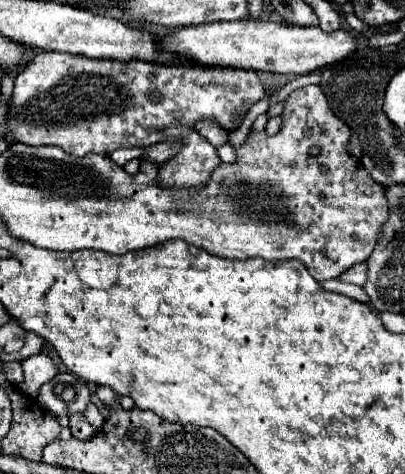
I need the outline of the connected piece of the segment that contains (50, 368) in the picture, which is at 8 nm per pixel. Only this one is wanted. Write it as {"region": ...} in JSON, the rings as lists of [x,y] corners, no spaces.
{"region":[[[36,354],[36,356],[30,356],[26,360],[20,362],[22,364],[22,370],[24,370],[24,382],[18,386],[18,390],[26,396],[38,396],[38,390],[44,382],[52,380],[56,376],[56,366],[54,362],[50,360],[48,354]]]}

